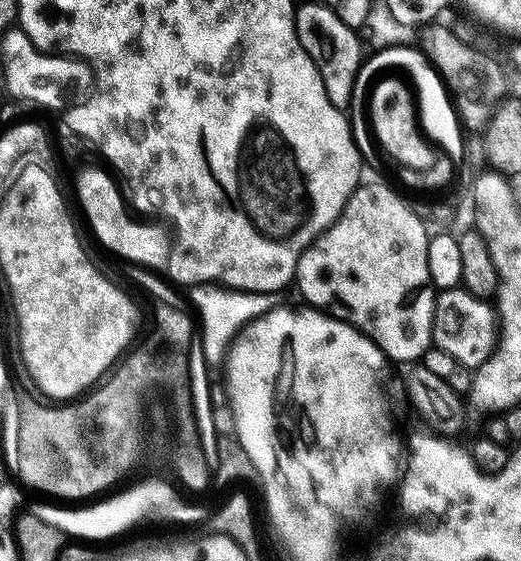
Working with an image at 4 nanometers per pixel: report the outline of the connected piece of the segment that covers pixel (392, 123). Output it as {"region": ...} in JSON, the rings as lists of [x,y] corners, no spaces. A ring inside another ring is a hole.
{"region":[[[386,78],[383,82],[378,80],[373,83],[368,94],[369,129],[374,132],[375,140],[382,145],[383,152],[399,167],[429,168],[435,160],[436,150],[419,125],[415,91],[403,82],[398,78]]]}

